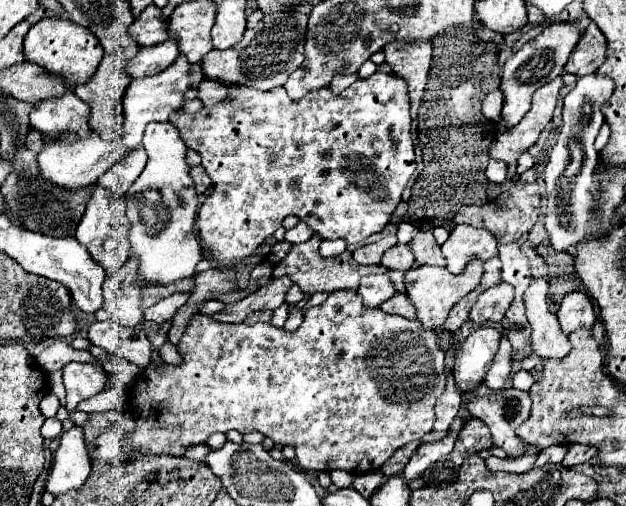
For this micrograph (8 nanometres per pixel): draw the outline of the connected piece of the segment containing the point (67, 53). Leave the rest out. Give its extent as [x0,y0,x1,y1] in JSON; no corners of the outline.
[24,18,102,86]

